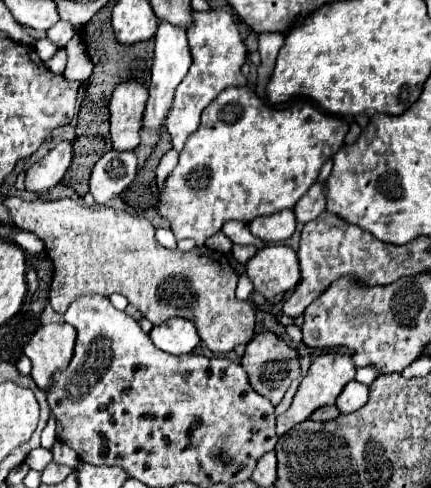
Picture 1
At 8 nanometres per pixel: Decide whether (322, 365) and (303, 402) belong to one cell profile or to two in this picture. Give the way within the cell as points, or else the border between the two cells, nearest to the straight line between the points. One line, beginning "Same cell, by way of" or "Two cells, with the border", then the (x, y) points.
Same cell, by way of (313, 384)

